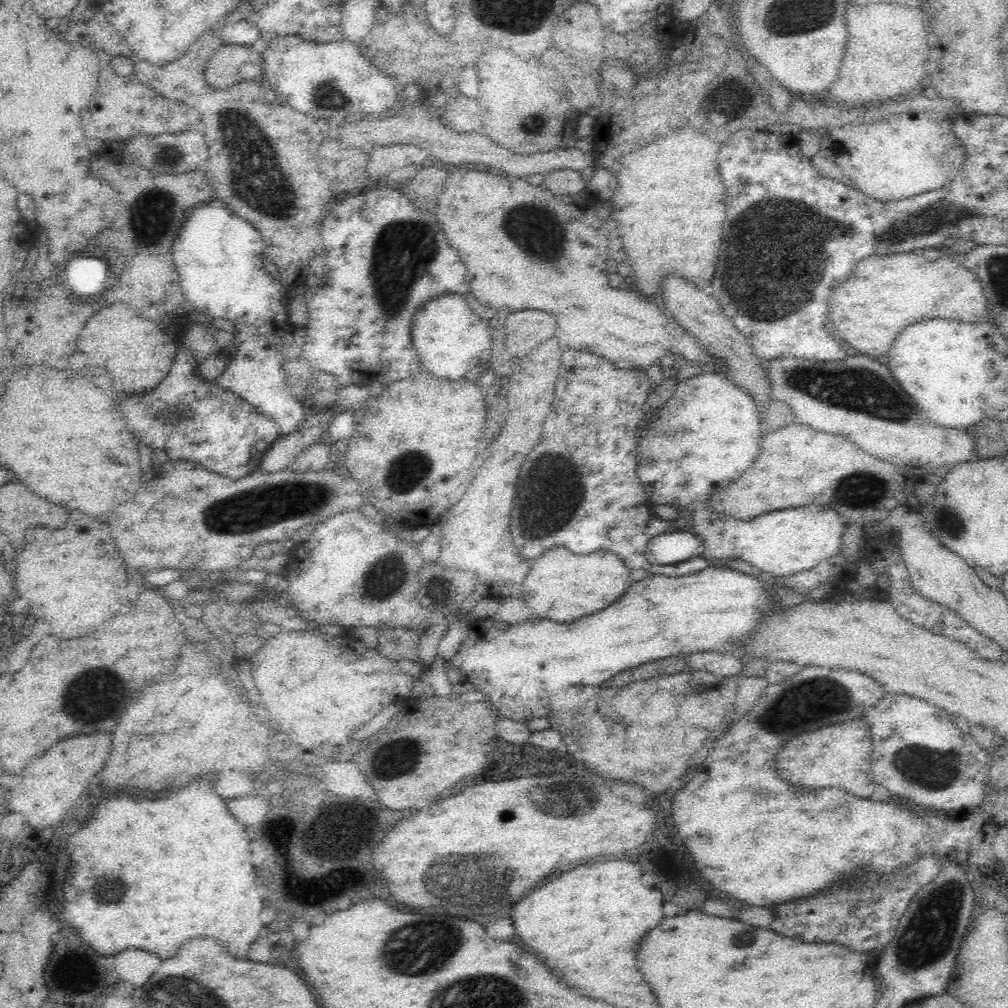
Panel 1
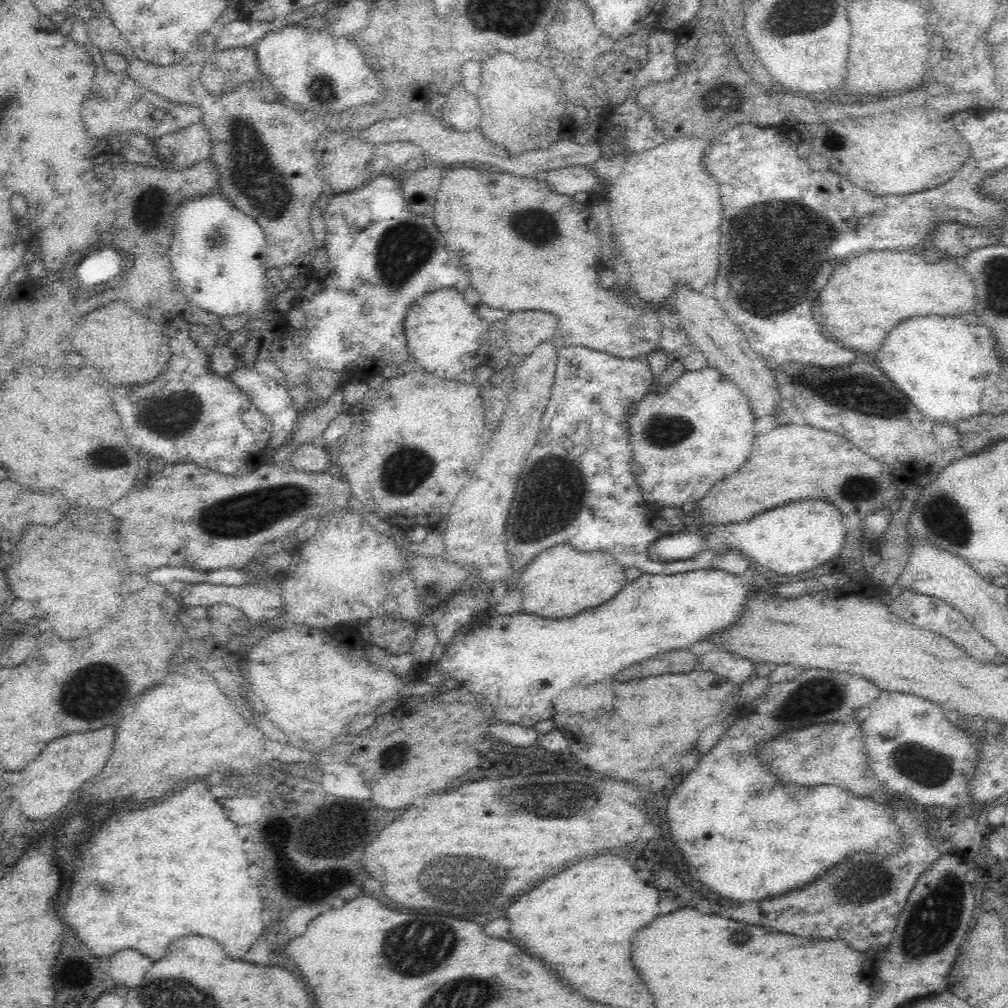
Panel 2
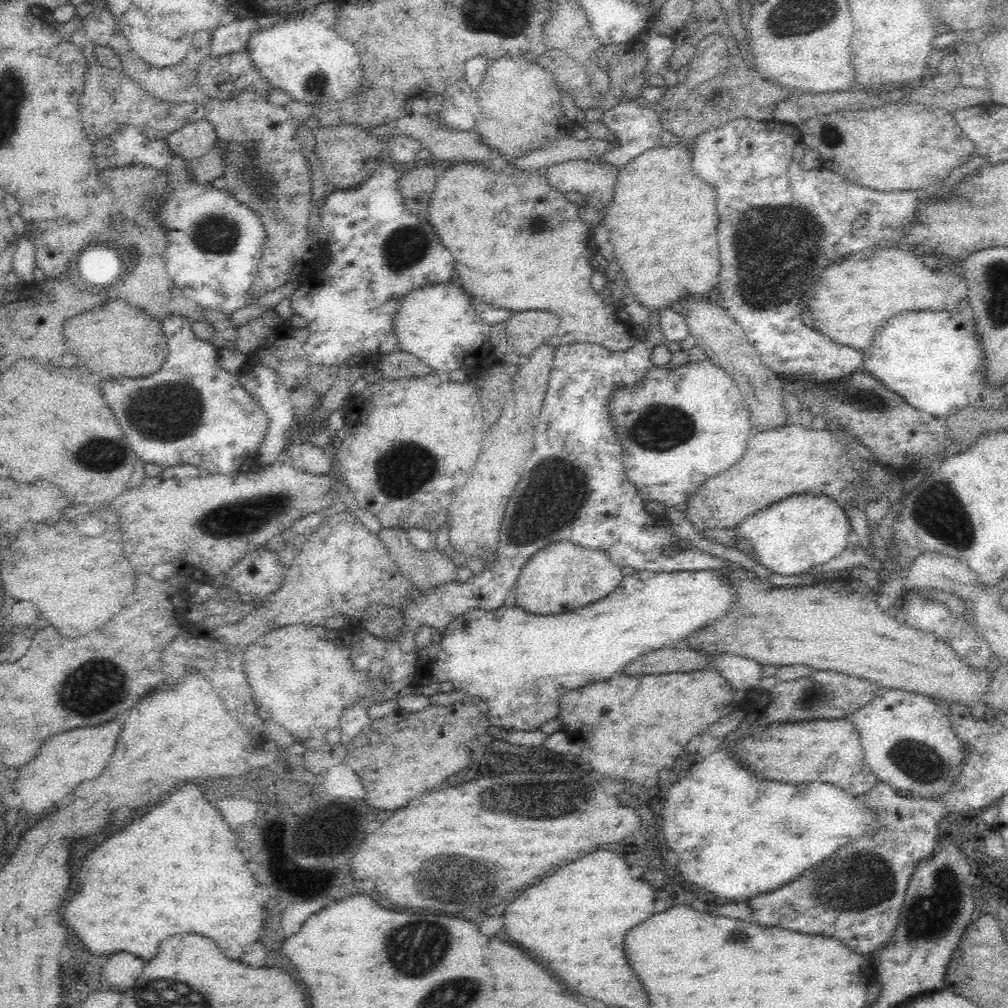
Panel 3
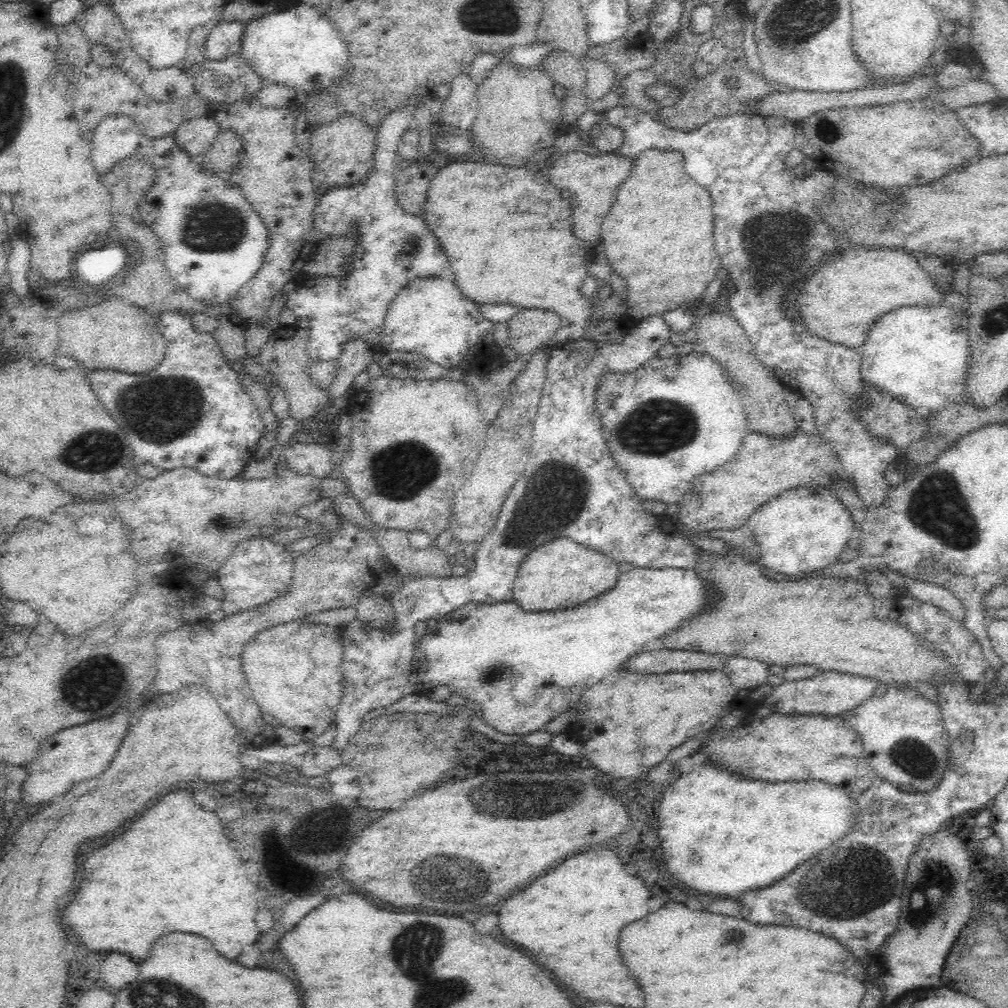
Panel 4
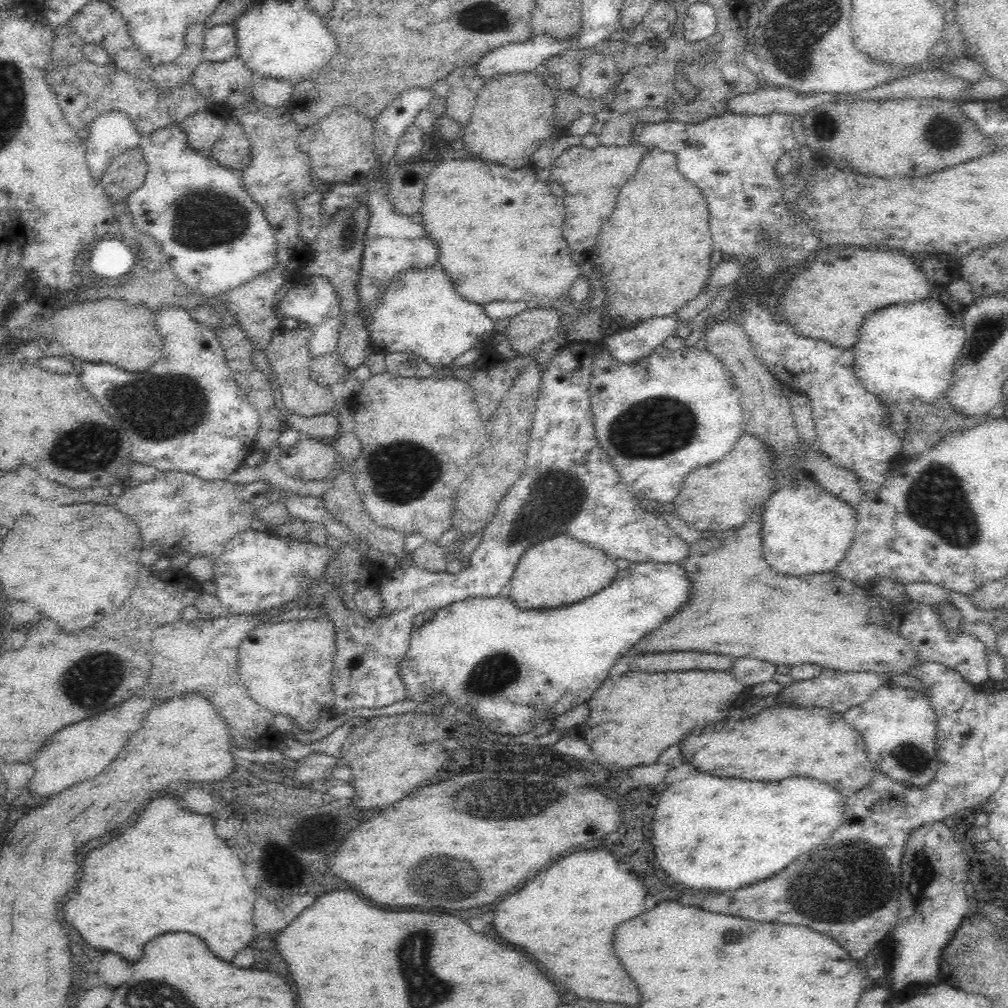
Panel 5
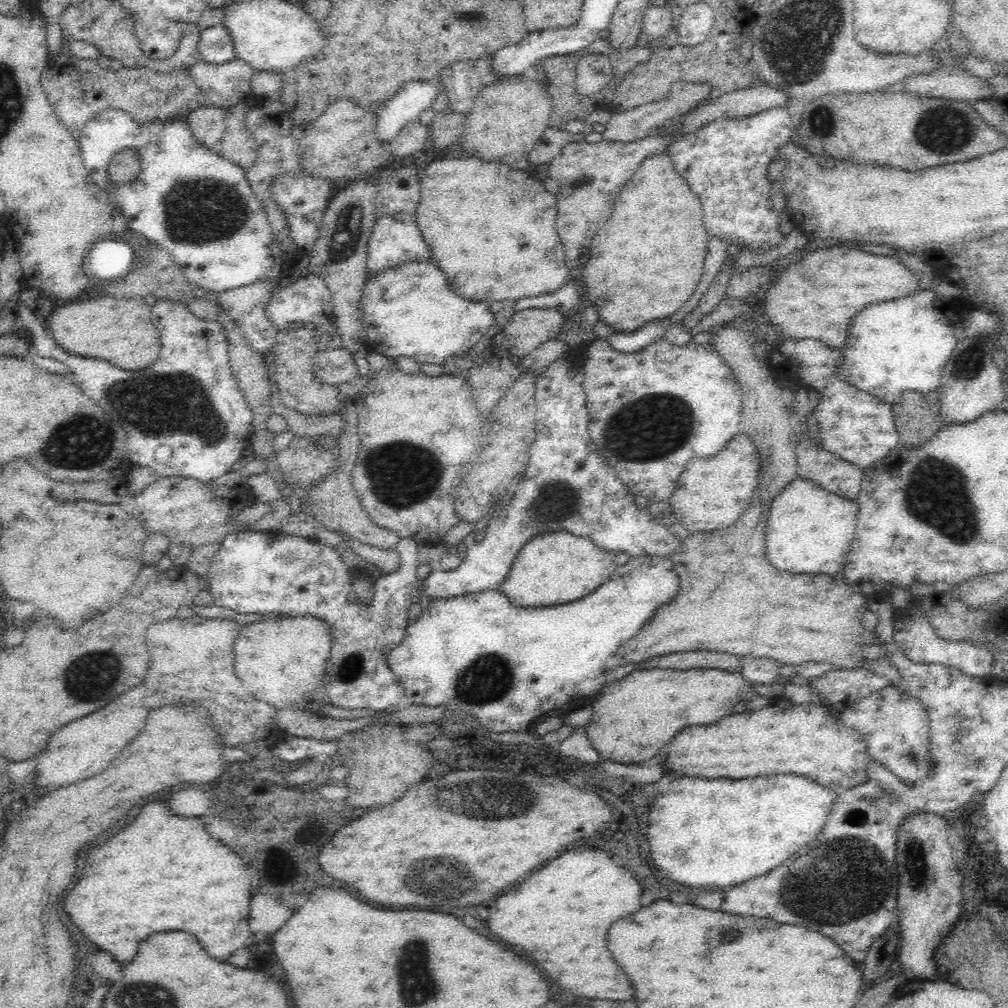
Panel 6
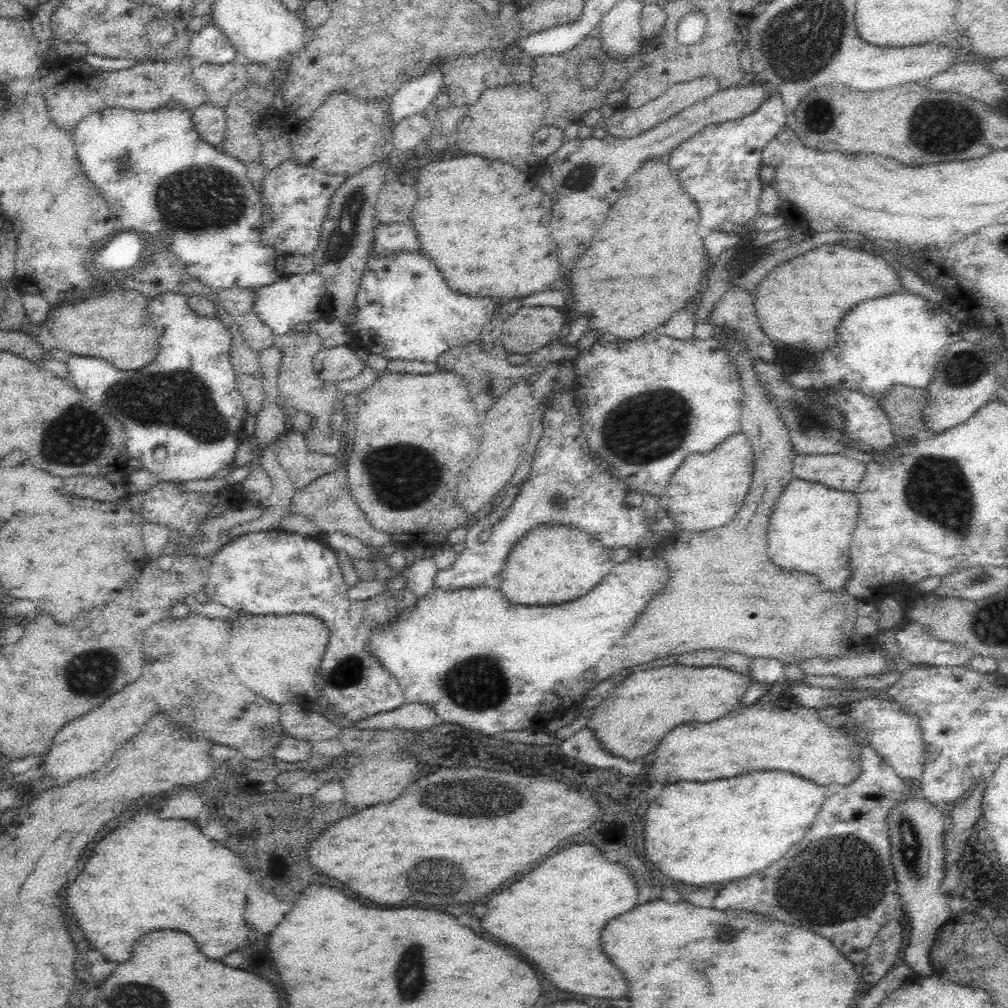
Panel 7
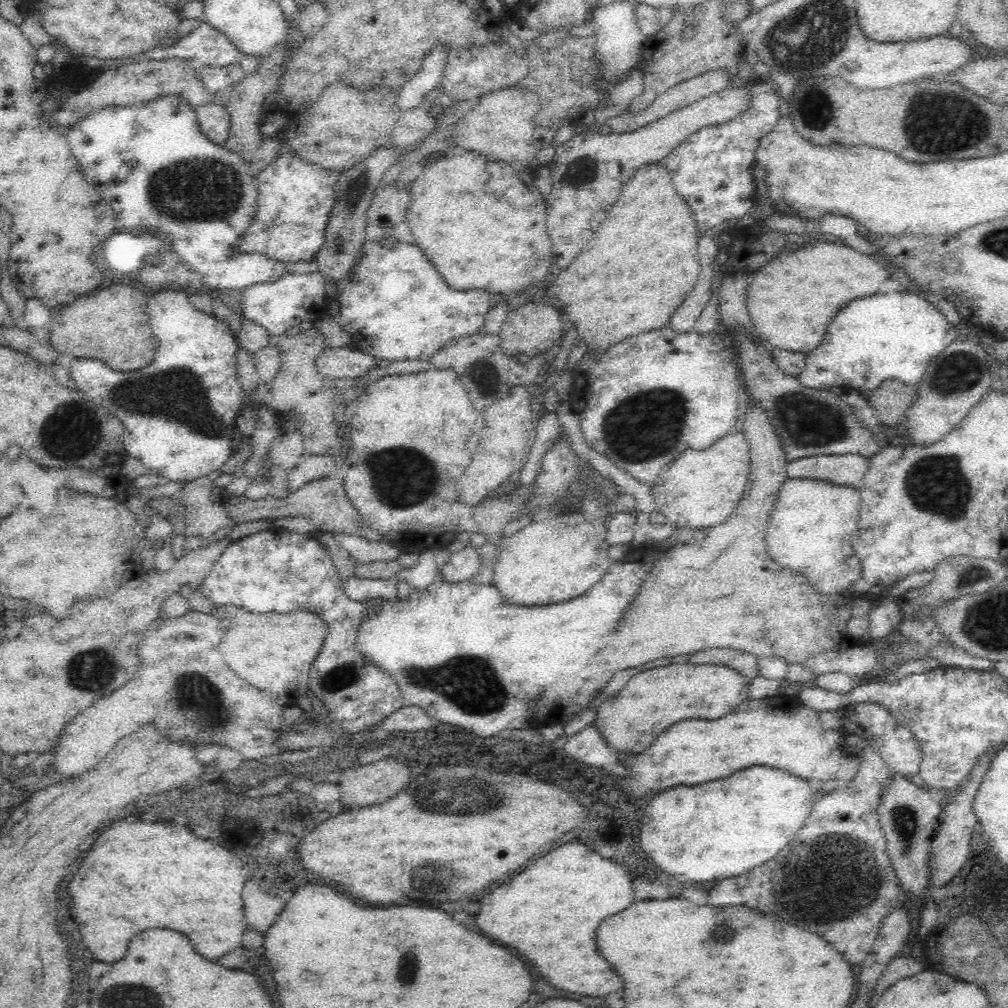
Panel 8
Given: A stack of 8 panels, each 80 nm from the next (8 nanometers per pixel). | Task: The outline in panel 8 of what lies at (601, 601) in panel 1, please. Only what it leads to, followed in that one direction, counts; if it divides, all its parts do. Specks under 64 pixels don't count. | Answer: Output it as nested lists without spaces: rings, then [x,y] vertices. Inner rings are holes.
[[[568,512],[564,515],[548,516],[538,522],[529,522],[514,534],[498,540],[497,544],[499,550],[492,585],[510,604],[542,606],[542,604],[576,598],[584,594],[590,586],[594,586],[608,572],[613,563],[609,557],[608,543],[606,543],[606,525],[602,521],[586,521],[580,512]]]

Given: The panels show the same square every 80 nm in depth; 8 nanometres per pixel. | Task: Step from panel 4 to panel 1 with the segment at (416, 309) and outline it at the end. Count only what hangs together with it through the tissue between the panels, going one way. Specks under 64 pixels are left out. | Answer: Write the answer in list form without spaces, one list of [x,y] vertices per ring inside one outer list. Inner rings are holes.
[[[444,293],[438,298],[426,302],[426,306],[422,306],[422,310],[418,310],[418,314],[413,316],[411,337],[414,348],[420,362],[422,362],[422,368],[436,377],[458,381],[476,366],[482,366],[482,364],[490,361],[497,361],[501,355],[500,350],[496,348],[491,339],[488,322],[484,322],[484,319],[478,318],[474,314],[478,311],[478,308],[468,306],[470,303],[468,300],[464,300],[460,294]]]

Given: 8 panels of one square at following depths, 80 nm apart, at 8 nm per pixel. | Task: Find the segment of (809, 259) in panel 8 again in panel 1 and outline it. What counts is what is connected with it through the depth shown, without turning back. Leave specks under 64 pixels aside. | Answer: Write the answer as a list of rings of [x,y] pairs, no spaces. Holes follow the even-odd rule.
[[[912,252],[908,254],[894,254],[894,256],[870,256],[870,258],[866,258],[864,262],[860,262],[858,264],[858,270],[854,270],[854,274],[838,288],[838,290],[834,290],[834,294],[830,296],[830,323],[834,324],[834,328],[836,328],[836,332],[840,334],[840,338],[844,338],[850,346],[846,346],[849,348],[850,352],[855,354],[868,354],[868,356],[882,356],[882,354],[886,354],[888,350],[890,350],[890,346],[892,346],[892,342],[896,340],[896,336],[906,328],[906,326],[910,326],[910,324],[914,324],[914,322],[920,322],[920,320],[924,320],[924,318],[950,318],[950,320],[966,320],[966,322],[971,323],[979,323],[980,321],[984,321],[984,323],[988,323],[996,328],[999,332],[999,326],[997,326],[997,322],[995,322],[995,318],[993,318],[993,314],[991,314],[991,310],[989,310],[988,299],[986,299],[986,291],[982,286],[982,283],[975,276],[973,272],[970,272],[962,263],[961,258],[957,255],[953,254],[930,254],[930,252]],[[922,256],[940,256],[938,260],[934,260],[934,262],[928,262],[926,258],[922,258]]]

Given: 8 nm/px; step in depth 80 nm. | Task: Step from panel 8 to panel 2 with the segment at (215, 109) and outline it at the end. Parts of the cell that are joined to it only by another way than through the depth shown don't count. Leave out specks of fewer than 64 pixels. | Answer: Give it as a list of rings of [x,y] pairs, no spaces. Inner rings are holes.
[[[199,120],[176,132],[165,134],[152,141],[152,151],[162,168],[178,171],[194,166],[209,158],[209,130]]]

